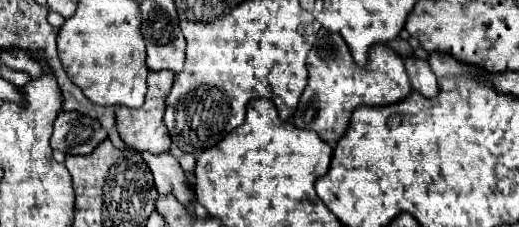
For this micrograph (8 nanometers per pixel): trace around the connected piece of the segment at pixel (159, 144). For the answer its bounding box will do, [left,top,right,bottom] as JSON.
[115,71,175,153]

